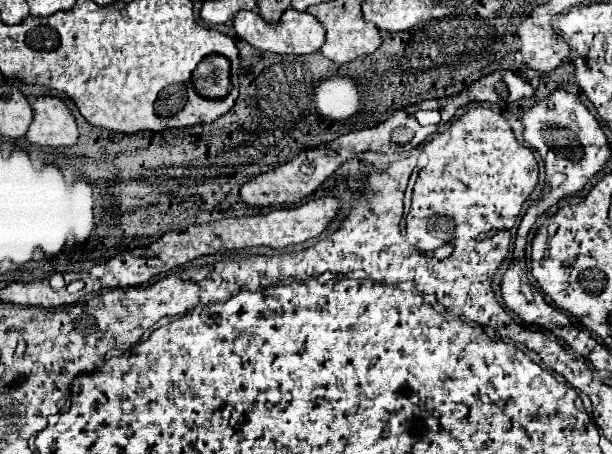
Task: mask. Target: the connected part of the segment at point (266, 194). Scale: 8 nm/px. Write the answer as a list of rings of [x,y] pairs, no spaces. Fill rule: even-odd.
[[[335,150],[335,154],[327,154],[327,156],[317,158],[317,160],[315,160],[315,172],[313,172],[313,174],[303,174],[303,172],[299,170],[299,166],[305,164],[305,162],[307,162],[307,156],[305,156],[305,152],[303,152],[303,154],[299,154],[295,160],[287,162],[287,164],[283,164],[283,166],[279,166],[279,168],[273,168],[273,170],[265,172],[265,174],[255,176],[253,180],[249,180],[249,182],[243,184],[243,188],[241,188],[241,200],[243,200],[245,204],[249,204],[249,206],[271,206],[271,208],[283,206],[283,204],[295,204],[295,202],[299,202],[301,198],[305,198],[307,194],[315,192],[315,190],[319,188],[319,184],[321,184],[327,176],[331,176],[331,174],[337,170],[337,166],[339,166],[339,164],[337,164],[337,150]]]

